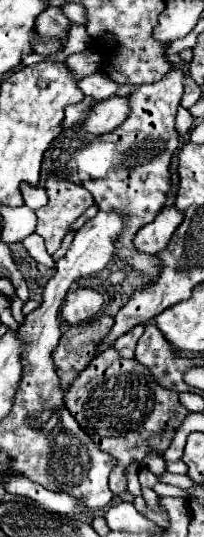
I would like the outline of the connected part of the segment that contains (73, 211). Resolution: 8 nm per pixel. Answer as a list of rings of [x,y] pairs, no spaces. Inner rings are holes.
[[[55,168],[45,180],[45,188],[49,202],[35,210],[35,232],[45,238],[45,248],[49,254],[53,254],[61,246],[61,240],[69,232],[71,224],[91,206],[93,198],[87,190],[83,190],[83,186],[59,176]]]

